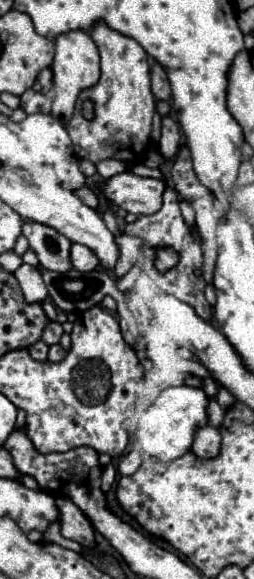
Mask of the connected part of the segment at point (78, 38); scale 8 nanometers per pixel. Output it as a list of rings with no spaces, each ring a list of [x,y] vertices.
[[[71,30],[71,32],[61,34],[55,40],[55,60],[53,60],[51,66],[46,68],[53,70],[53,108],[51,108],[51,116],[55,116],[55,120],[67,124],[71,120],[71,114],[73,114],[75,100],[77,100],[79,92],[97,84],[99,74],[101,74],[99,50],[95,48],[95,42],[93,42],[91,34],[87,30]]]

